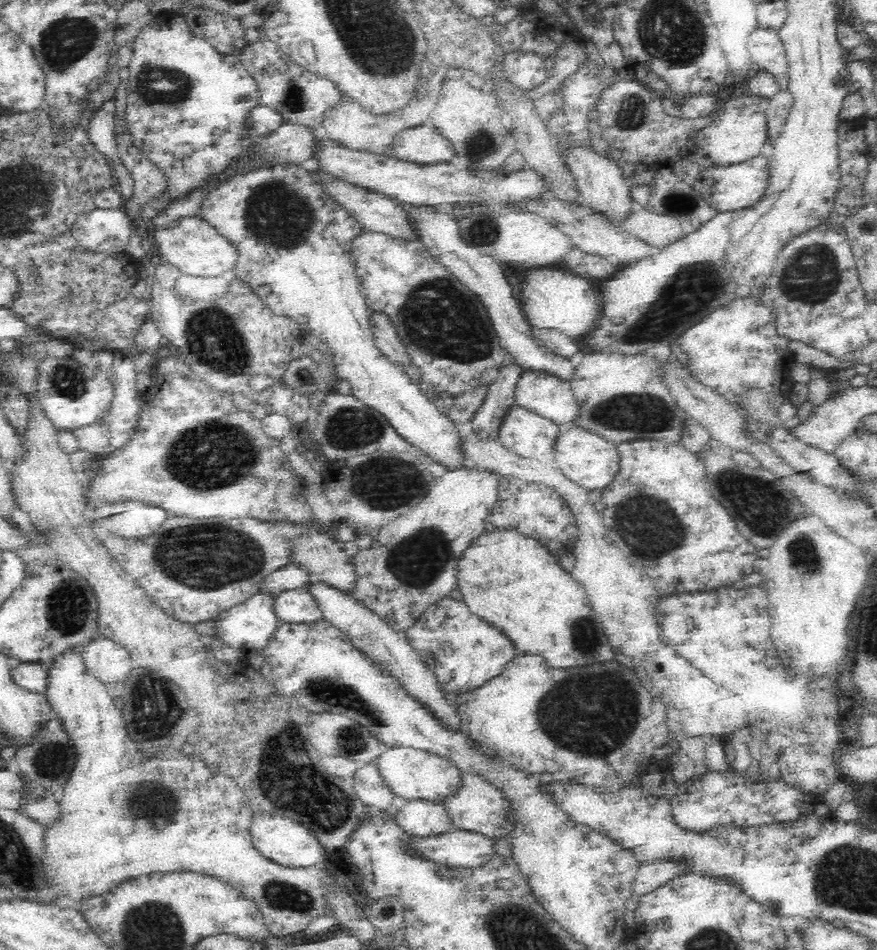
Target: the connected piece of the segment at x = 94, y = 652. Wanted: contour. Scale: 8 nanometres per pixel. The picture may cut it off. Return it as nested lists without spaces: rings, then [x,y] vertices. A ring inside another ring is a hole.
[[[96,636],[77,651],[91,677],[99,682],[127,680],[131,669],[129,652],[121,643]]]

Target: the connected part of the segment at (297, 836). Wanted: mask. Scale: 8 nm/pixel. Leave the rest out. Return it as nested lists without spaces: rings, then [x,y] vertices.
[[[262,814],[252,820],[250,828],[251,843],[254,848],[268,860],[285,867],[312,867],[314,865],[327,865],[332,862],[332,856],[324,850],[316,840],[316,837],[308,828],[294,824],[287,817],[278,814]]]

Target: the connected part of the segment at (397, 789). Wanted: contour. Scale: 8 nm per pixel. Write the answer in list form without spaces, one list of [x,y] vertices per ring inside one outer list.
[[[408,746],[390,747],[374,762],[387,787],[399,798],[442,800],[458,786],[460,770],[448,758]]]

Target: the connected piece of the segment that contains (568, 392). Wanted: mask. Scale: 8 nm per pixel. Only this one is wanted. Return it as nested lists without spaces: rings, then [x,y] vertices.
[[[544,372],[521,374],[515,390],[515,406],[542,415],[562,429],[575,426],[582,414],[572,385]]]

